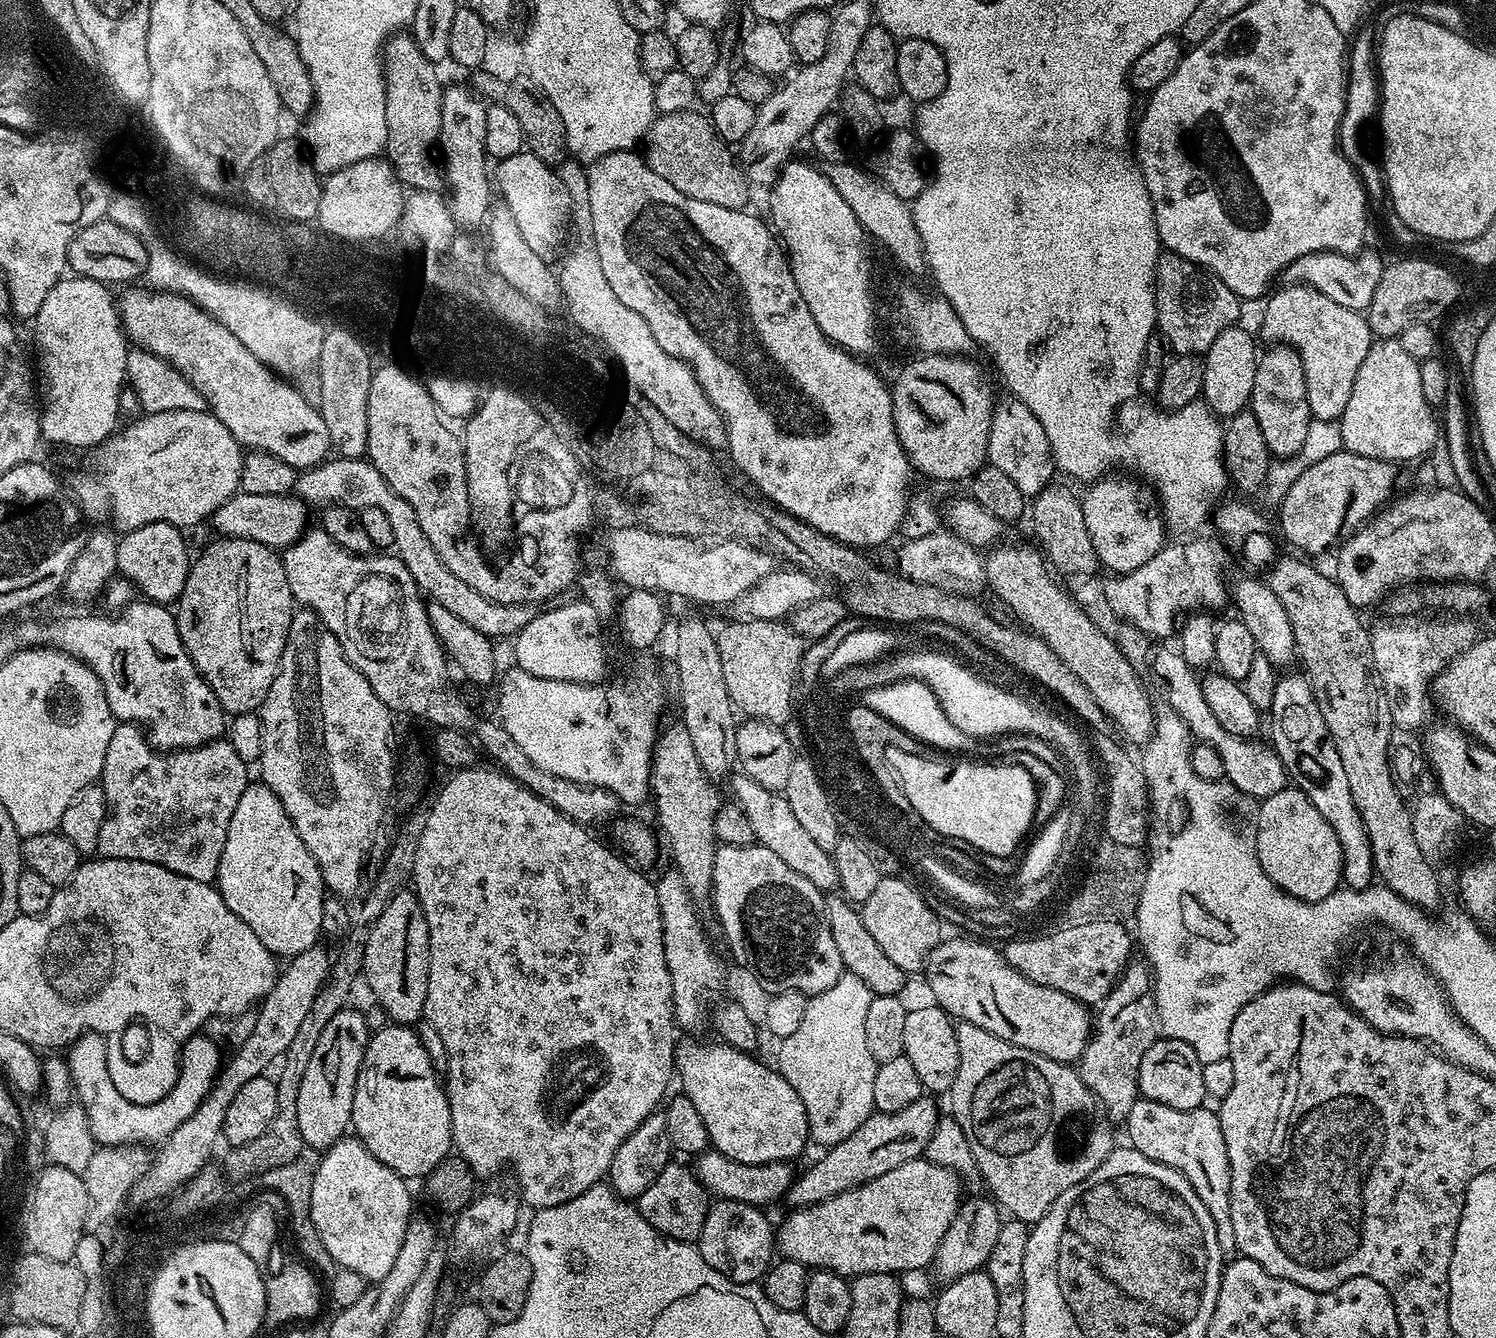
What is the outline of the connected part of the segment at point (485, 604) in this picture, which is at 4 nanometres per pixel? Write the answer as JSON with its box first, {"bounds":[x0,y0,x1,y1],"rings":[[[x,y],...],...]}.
{"bounds":[295,458,533,638],"rings":[[[329,458],[323,464],[314,468],[305,468],[296,477],[295,495],[299,496],[309,506],[347,504],[353,510],[362,508],[377,508],[386,513],[390,518],[390,526],[394,526],[394,542],[392,548],[395,555],[410,570],[410,578],[418,586],[418,590],[431,603],[443,606],[450,610],[450,614],[462,618],[466,626],[474,626],[484,636],[497,638],[496,636],[515,637],[517,632],[524,629],[526,624],[532,620],[533,609],[527,604],[499,604],[474,590],[474,586],[466,586],[462,578],[450,574],[450,570],[438,558],[434,546],[430,546],[430,538],[422,534],[422,526],[418,526],[418,514],[414,514],[414,506],[406,502],[378,474],[378,470],[372,461],[367,458],[347,458],[348,460],[335,460]]]}

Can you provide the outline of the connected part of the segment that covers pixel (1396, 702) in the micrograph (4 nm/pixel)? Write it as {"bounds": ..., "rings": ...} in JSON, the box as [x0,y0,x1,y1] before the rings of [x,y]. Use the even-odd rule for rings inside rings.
{"bounds":[1369,614,1480,732],"rings":[[[1408,614],[1405,615],[1406,618],[1398,620],[1384,620],[1375,627],[1372,626],[1369,633],[1374,666],[1378,670],[1379,681],[1382,682],[1392,725],[1407,732],[1423,729],[1428,704],[1430,708],[1429,684],[1432,680],[1458,654],[1464,653],[1476,643],[1480,636],[1475,624],[1468,621],[1471,619],[1448,617],[1444,614],[1432,615],[1436,616],[1422,618],[1418,614]]]}

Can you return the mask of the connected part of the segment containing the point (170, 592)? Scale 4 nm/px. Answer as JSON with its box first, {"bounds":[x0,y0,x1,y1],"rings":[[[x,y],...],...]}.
{"bounds":[117,522,190,606],"rings":[[[154,522],[132,532],[125,532],[118,540],[117,573],[132,585],[143,599],[154,604],[172,606],[177,603],[186,586],[190,555],[184,545],[185,533],[166,522]]]}

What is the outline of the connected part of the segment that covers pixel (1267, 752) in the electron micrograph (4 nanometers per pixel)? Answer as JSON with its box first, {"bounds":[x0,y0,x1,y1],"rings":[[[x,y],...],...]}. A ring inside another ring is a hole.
{"bounds":[1150,647,1289,802],"rings":[[[1175,647],[1160,648],[1151,653],[1150,665],[1152,672],[1160,679],[1164,687],[1164,696],[1167,707],[1173,708],[1183,718],[1189,733],[1199,743],[1209,744],[1218,750],[1218,758],[1222,758],[1222,766],[1227,783],[1233,789],[1237,788],[1244,796],[1253,796],[1256,802],[1270,798],[1270,794],[1278,794],[1278,790],[1289,787],[1288,772],[1282,766],[1282,758],[1267,743],[1255,744],[1252,738],[1230,734],[1230,730],[1222,730],[1218,718],[1210,711],[1206,703],[1206,694],[1202,694],[1201,677],[1197,669],[1192,668],[1184,661],[1184,656]]]}

